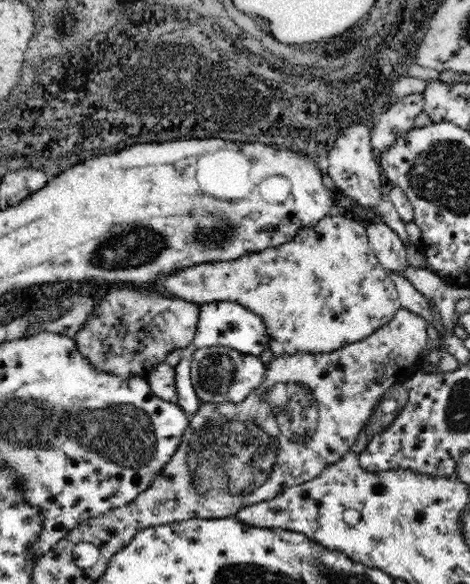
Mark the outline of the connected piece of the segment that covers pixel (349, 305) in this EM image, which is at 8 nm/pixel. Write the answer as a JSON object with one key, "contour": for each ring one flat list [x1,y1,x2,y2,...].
{"contour":[[331,214,321,218,315,228,301,230,295,240,279,246,277,250,263,250,261,254,251,254,239,258,237,262,191,266,189,270,179,270,179,274,163,278,163,288,175,298,193,302,197,306,211,302,235,302,245,306,265,322,269,348,277,356,297,352,333,352,337,348,361,342,375,334,375,330,387,326,403,306,391,274,381,266,379,258,369,246,367,228,345,216]]}

